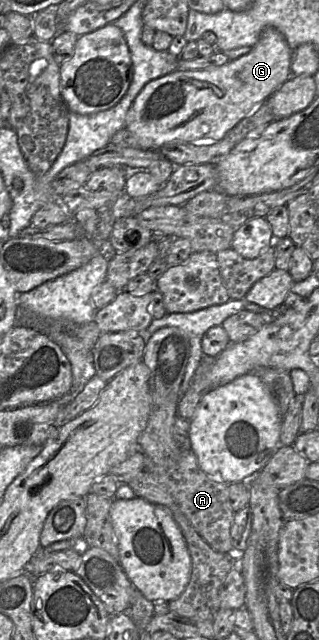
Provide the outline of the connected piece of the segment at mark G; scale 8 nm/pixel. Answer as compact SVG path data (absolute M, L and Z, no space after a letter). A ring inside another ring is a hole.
M268 27L250 52L238 59L206 70L175 70L148 82L128 110L125 128L133 136L137 147L144 150L158 150L170 142L193 144L200 139L213 139L218 142L293 75L292 57L293 50L285 37L276 28Z

